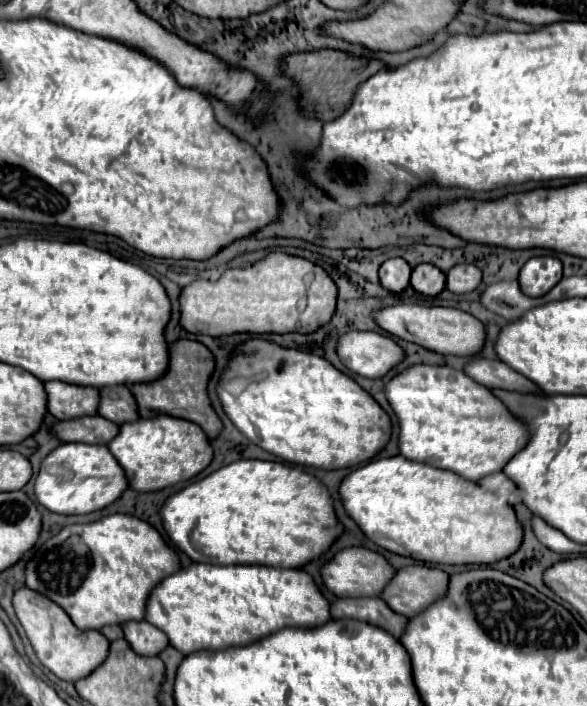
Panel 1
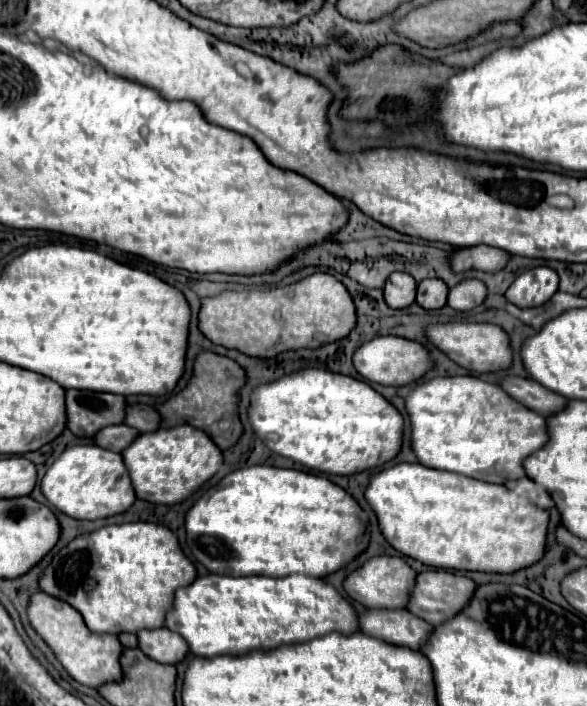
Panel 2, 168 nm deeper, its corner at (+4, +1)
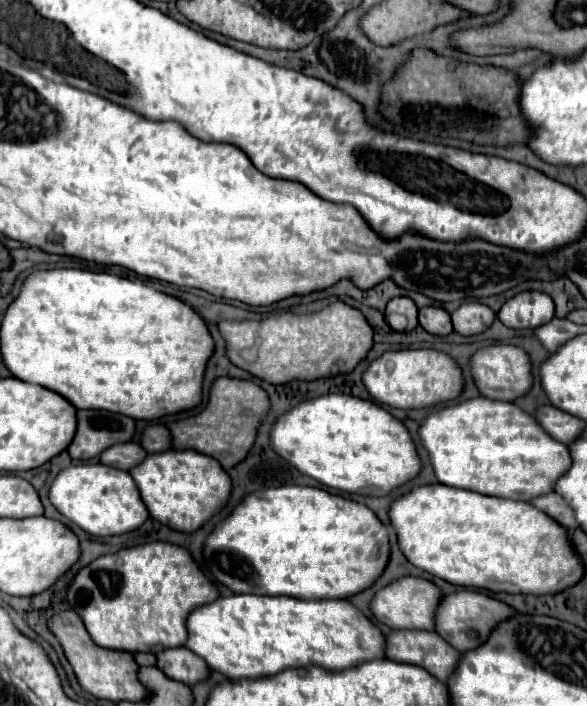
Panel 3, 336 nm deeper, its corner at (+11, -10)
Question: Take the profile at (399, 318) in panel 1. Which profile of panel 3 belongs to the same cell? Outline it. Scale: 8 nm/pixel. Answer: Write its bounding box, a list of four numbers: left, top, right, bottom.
[471,346,533,402]

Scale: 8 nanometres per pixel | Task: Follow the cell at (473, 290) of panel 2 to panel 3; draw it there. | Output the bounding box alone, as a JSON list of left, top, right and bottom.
[451,304,495,336]

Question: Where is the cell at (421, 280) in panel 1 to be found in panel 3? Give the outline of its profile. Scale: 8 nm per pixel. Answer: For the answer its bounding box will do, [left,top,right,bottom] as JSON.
[419,306,453,336]

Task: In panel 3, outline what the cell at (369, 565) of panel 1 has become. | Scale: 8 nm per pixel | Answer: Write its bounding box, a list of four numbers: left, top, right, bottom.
[371,578,443,630]

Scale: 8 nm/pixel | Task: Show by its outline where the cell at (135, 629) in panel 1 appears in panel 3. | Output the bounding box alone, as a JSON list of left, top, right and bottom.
[157,648,209,684]

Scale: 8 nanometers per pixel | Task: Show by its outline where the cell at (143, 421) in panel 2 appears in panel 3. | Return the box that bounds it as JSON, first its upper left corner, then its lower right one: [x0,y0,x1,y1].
[141,424,171,454]

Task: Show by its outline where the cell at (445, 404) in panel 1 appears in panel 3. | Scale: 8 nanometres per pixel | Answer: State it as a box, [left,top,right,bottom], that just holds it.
[419,398,571,502]

